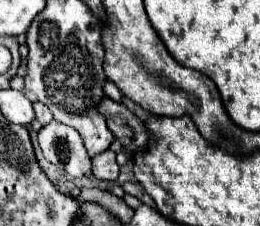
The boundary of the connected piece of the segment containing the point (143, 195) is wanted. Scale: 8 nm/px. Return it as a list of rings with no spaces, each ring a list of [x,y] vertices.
[[[127,182],[127,184],[123,184],[123,190],[127,192],[127,194],[133,194],[135,198],[139,198],[141,200],[141,204],[145,204],[145,206],[155,206],[153,204],[153,200],[149,198],[149,194],[143,190],[143,186],[141,184],[137,184],[137,182]]]

